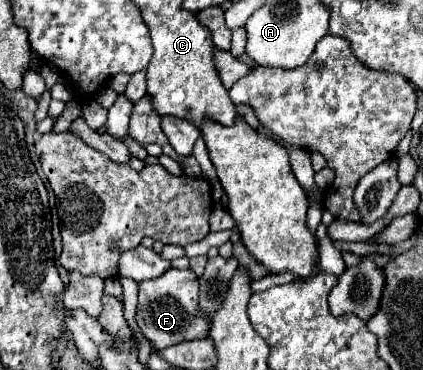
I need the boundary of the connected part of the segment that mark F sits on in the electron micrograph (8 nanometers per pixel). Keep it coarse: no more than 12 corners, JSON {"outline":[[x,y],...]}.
{"outline":[[171,268],[139,284],[137,324],[155,350],[207,338],[199,280]]}

